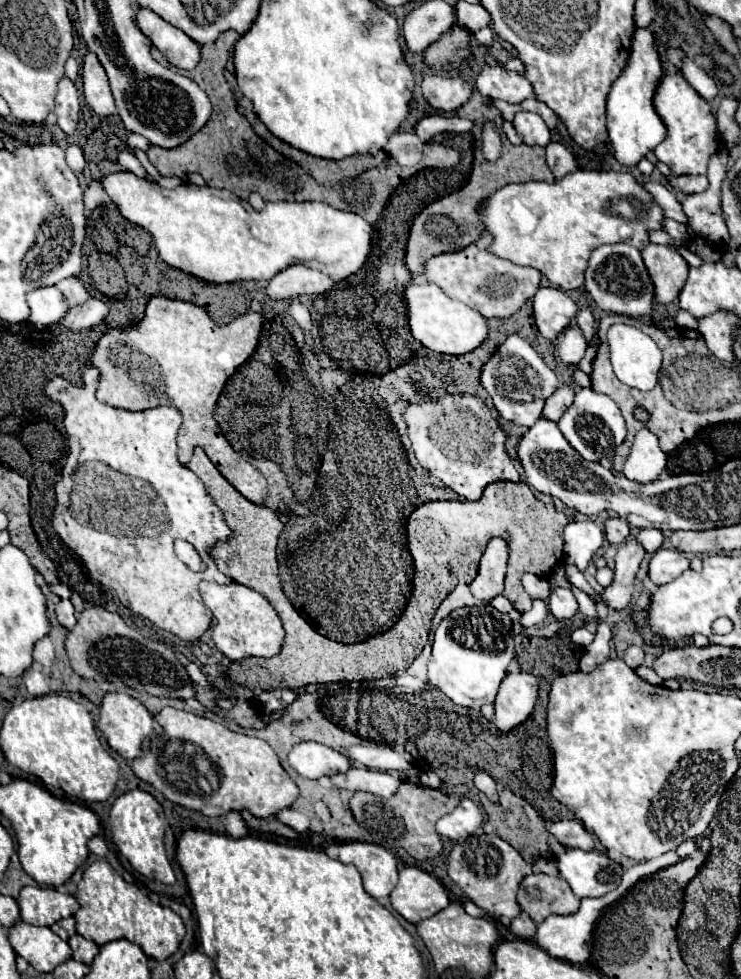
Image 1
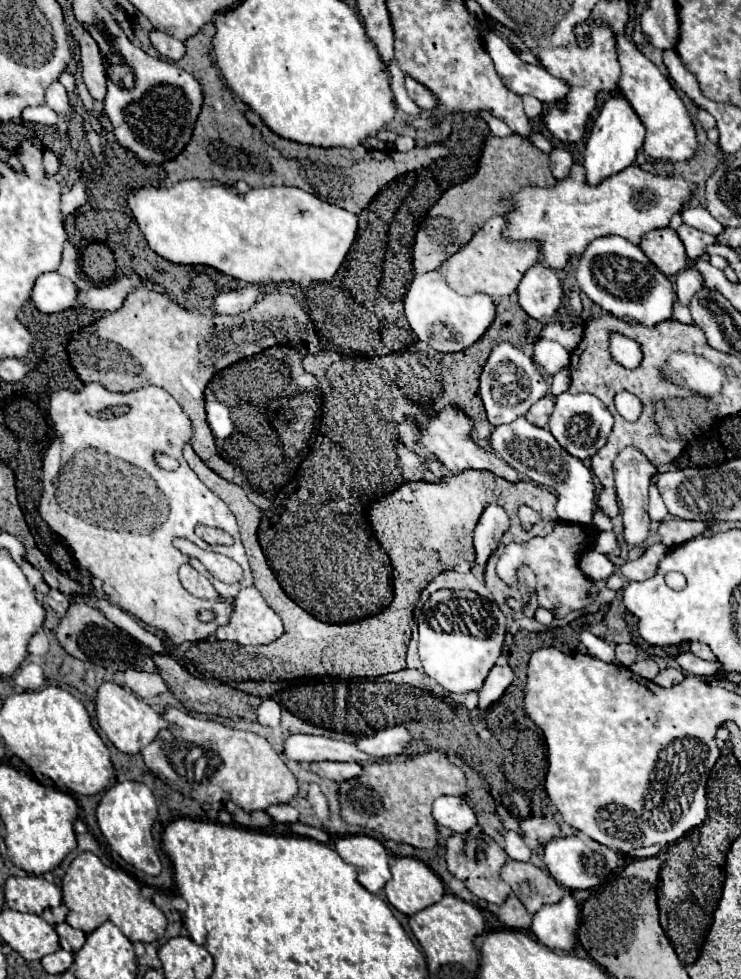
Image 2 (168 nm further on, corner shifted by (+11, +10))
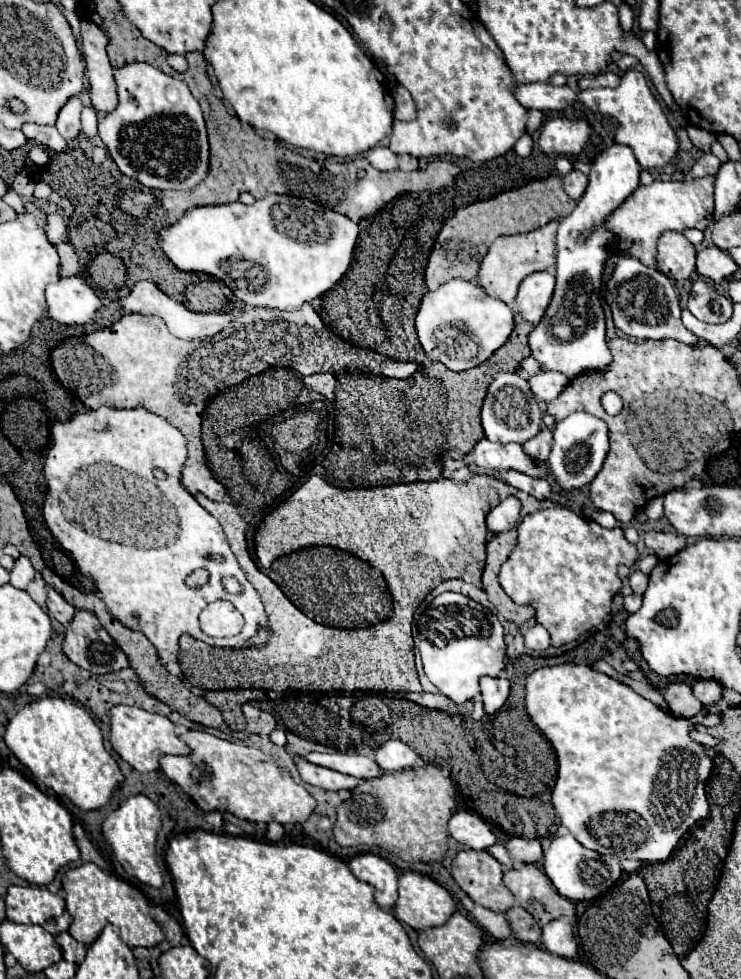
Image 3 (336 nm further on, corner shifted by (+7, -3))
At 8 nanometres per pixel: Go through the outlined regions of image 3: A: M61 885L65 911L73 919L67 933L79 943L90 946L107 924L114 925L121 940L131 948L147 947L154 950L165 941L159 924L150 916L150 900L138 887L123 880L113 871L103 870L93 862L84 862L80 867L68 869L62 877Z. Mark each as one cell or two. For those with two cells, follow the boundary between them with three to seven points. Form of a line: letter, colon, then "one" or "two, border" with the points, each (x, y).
A: one

